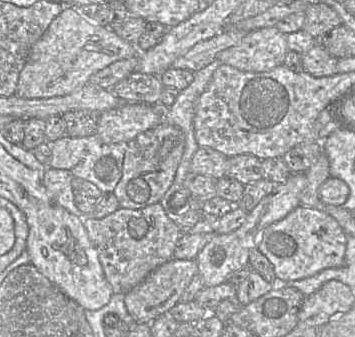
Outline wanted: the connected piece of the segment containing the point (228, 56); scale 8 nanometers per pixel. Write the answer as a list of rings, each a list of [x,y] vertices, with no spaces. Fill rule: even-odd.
[[[275,26],[252,31],[239,44],[219,52],[215,59],[220,62],[220,65],[226,64],[243,72],[259,73],[272,70],[283,65],[289,51],[286,35]]]

